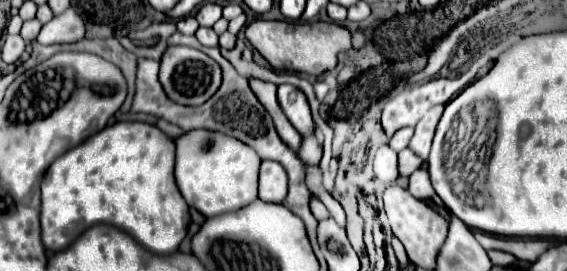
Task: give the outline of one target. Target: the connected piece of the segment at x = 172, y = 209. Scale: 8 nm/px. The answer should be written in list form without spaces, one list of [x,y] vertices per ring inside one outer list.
[[[116,122],[102,132],[70,148],[52,162],[42,180],[42,242],[48,250],[68,248],[84,230],[96,222],[106,222],[126,230],[154,254],[172,254],[188,232],[188,204],[174,180],[176,144],[158,126],[146,122]]]

